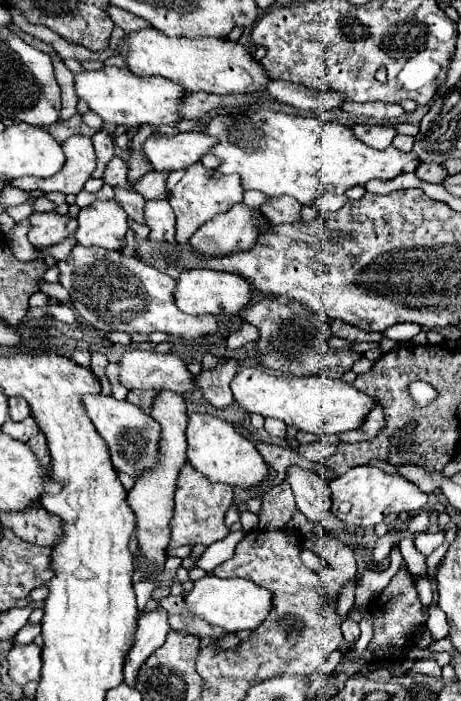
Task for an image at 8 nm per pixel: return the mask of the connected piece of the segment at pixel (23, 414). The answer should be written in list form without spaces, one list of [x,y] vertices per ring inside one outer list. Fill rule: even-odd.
[[[9,398],[9,416],[15,422],[21,422],[29,416],[29,404],[23,398]]]

